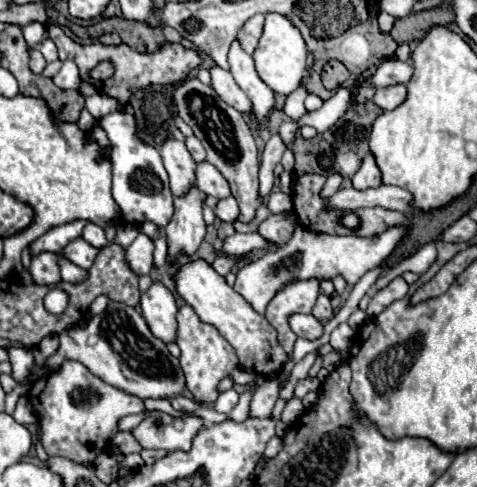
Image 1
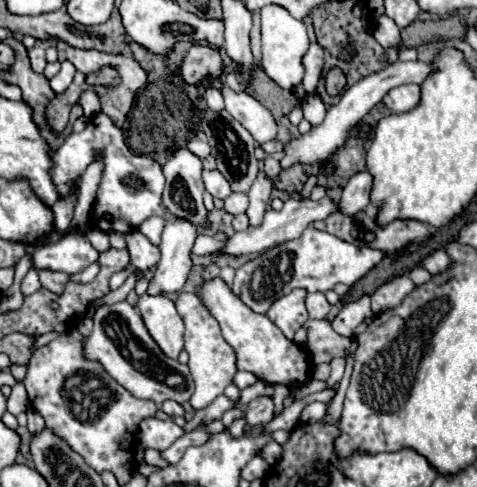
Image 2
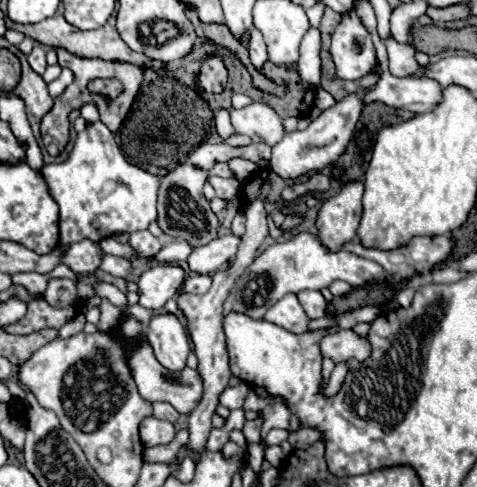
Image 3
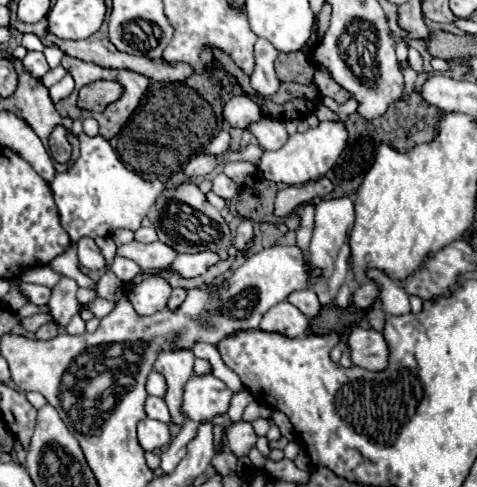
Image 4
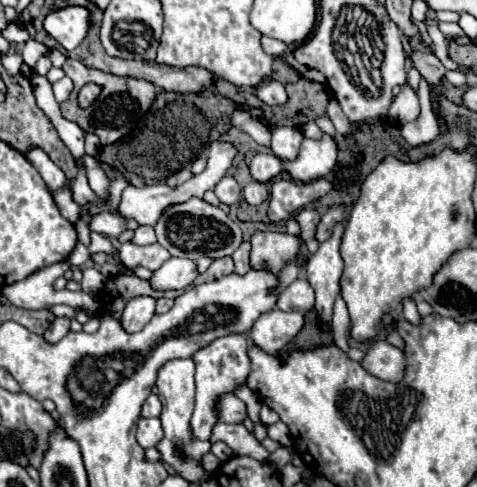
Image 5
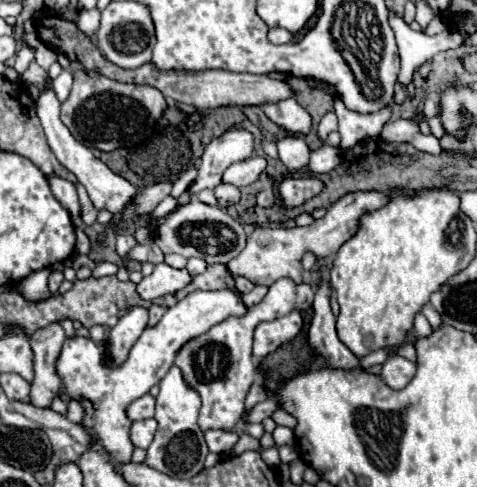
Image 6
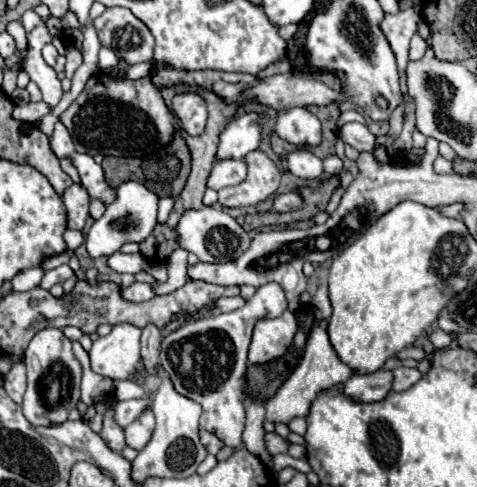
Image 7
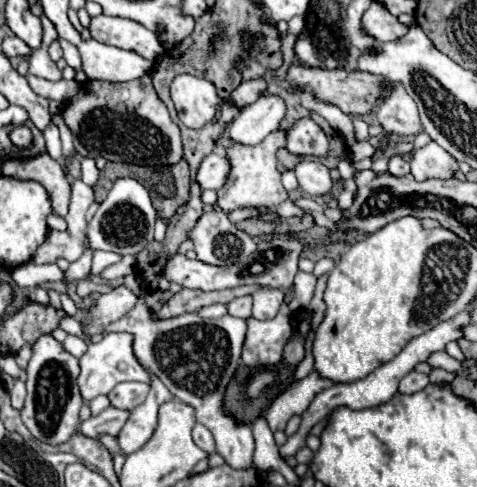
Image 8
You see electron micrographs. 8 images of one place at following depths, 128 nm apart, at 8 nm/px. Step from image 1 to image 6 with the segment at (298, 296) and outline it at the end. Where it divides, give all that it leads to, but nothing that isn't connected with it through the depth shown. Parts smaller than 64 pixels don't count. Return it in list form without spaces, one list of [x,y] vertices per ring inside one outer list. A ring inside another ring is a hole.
[[[290,312],[282,318],[270,320],[270,322],[260,322],[254,330],[254,356],[264,358],[282,344],[290,342],[300,330],[302,330],[302,316],[300,312]]]

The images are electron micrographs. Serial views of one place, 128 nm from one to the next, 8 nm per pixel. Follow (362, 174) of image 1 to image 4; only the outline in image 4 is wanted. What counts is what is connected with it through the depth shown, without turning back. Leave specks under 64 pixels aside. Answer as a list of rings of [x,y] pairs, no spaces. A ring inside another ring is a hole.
[[[350,196],[322,200],[316,206],[316,224],[314,224],[314,236],[312,236],[312,244],[308,250],[308,258],[310,258],[312,268],[322,268],[324,272],[324,276],[320,280],[314,280],[312,284],[312,290],[318,294],[320,304],[332,304],[338,288],[346,280],[348,262],[350,262],[348,236],[350,236],[352,224],[354,224],[354,202]]]

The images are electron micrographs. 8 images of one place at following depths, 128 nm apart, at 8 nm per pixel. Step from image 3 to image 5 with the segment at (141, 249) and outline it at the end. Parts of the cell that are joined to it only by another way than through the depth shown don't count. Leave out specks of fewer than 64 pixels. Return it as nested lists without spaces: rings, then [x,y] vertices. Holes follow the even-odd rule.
[[[140,226],[132,238],[134,244],[154,244],[156,242],[156,234],[152,226]]]

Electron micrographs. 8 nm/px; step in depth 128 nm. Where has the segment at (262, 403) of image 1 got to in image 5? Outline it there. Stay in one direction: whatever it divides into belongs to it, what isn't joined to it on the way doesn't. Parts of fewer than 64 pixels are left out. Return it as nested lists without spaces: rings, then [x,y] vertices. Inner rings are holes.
[[[218,422],[212,430],[210,442],[224,440],[236,456],[252,456],[256,460],[266,460],[268,450],[254,438],[254,434],[244,424],[224,424]]]

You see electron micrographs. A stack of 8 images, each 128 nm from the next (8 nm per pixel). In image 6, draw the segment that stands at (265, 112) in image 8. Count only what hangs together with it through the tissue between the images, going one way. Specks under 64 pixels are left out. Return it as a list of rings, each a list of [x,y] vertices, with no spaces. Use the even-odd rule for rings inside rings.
[[[232,128],[220,138],[214,138],[206,146],[200,158],[202,164],[200,164],[198,176],[188,186],[188,192],[196,196],[204,188],[210,188],[210,190],[216,188],[222,182],[222,174],[226,172],[226,168],[232,166],[234,162],[246,160],[252,154],[252,148],[254,148],[252,134],[242,128]]]

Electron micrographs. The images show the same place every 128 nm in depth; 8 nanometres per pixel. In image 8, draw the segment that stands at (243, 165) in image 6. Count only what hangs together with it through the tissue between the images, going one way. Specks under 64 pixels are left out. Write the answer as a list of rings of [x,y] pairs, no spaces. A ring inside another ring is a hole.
[[[212,152],[200,164],[196,180],[200,182],[202,190],[206,190],[206,188],[220,190],[224,186],[224,180],[228,180],[228,172],[230,172],[228,156],[222,152]]]

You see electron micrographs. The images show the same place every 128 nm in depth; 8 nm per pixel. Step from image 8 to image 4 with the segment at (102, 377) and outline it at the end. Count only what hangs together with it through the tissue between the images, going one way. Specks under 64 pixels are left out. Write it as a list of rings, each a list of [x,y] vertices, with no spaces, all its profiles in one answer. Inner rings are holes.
[[[148,276],[132,288],[128,300],[140,316],[150,316],[158,310],[164,310],[170,298],[170,284],[162,276]]]

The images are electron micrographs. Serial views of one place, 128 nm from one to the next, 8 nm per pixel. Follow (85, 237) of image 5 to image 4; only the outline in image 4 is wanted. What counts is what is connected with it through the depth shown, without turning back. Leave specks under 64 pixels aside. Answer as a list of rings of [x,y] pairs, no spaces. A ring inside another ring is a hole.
[[[82,238],[78,242],[78,262],[82,268],[88,268],[88,270],[106,268],[106,260],[92,238]]]

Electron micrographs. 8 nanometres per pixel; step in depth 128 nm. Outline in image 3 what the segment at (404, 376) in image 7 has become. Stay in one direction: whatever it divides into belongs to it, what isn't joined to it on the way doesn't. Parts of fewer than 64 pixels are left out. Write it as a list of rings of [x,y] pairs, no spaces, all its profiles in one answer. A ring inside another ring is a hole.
[[[338,330],[320,340],[320,352],[322,358],[330,358],[334,364],[350,358],[362,362],[370,356],[370,344],[366,338],[358,338],[352,330]]]

